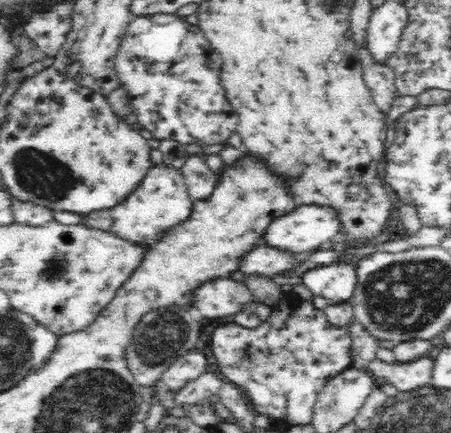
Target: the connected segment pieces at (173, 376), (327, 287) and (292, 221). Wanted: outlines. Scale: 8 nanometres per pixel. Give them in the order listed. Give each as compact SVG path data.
M192 348L172 363L161 376L160 384L175 393L191 380L198 378L200 374L204 374L208 368L211 367L206 361L206 356L196 348Z
M338 262L318 266L300 278L314 296L322 296L328 304L334 304L353 298L357 283L355 270L356 267L353 265Z
M298 206L296 212L290 212L288 216L276 218L266 236L264 242L282 250L292 250L292 252L312 252L318 247L328 241L335 241L340 239L340 232L343 226L339 219L339 212L332 207L324 208L324 206Z

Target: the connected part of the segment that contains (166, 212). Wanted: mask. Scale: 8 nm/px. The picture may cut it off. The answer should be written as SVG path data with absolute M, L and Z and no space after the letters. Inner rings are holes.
M158 164L148 170L148 176L140 182L140 186L118 206L90 212L84 216L84 225L90 228L114 232L118 238L138 242L138 244L152 244L160 240L160 236L178 222L184 222L190 216L192 200L188 196L188 188L181 172Z

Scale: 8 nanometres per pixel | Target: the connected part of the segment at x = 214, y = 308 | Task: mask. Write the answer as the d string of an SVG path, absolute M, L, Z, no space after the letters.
M212 280L196 290L194 306L203 318L224 318L238 314L246 305L256 303L256 298L244 282Z

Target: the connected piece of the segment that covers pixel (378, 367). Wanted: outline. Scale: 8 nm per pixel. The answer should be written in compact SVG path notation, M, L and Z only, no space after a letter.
M376 358L366 368L377 384L390 383L399 392L410 391L430 383L432 360L420 358L412 362L382 362Z

